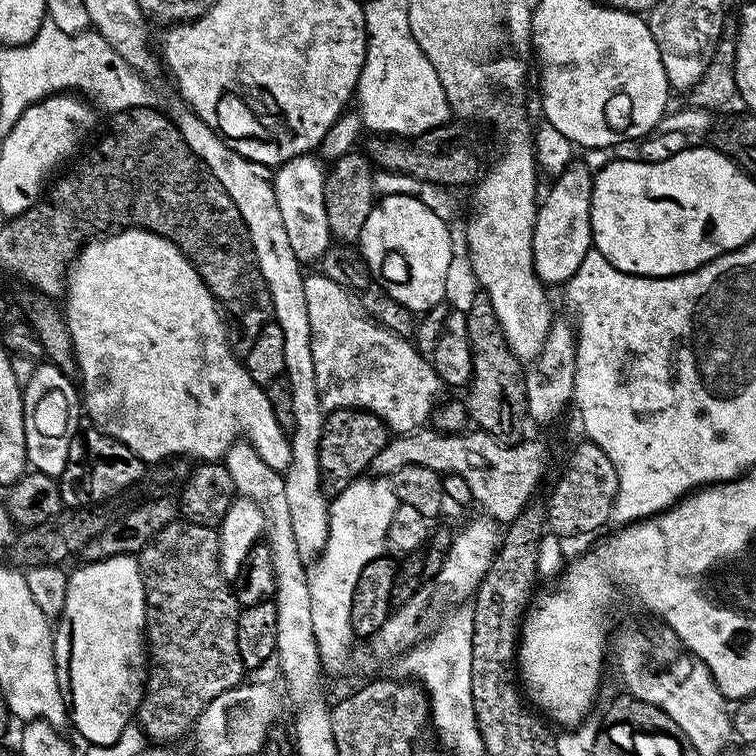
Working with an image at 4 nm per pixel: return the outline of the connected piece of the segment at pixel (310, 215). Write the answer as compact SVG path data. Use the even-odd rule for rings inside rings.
M309 154L287 160L275 169L274 175L273 186L277 192L279 213L282 214L291 249L301 262L319 261L334 244L334 237L327 222L326 199L323 197L325 165L315 155Z

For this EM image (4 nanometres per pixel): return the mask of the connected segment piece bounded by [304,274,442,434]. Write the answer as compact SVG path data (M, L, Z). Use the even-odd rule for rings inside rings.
M321 274L309 275L304 284L307 313L310 316L314 374L321 406L326 410L358 408L361 412L372 412L396 434L415 432L425 427L441 399L442 381L431 363L416 351L413 341L396 335L373 320L364 312L361 301L345 285L330 281Z

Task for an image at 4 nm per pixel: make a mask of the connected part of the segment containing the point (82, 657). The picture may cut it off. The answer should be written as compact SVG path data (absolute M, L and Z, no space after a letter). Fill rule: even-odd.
M135 555L108 557L102 561L94 561L92 563L81 563L81 568L76 573L72 572L68 577L68 589L66 590L66 602L65 608L62 610L58 623L55 625L52 634L52 649L54 650L54 666L56 667L56 673L58 674L58 686L62 690L64 695L64 703L68 705L68 714L70 717L71 727L76 727L76 732L82 739L88 740L89 745L100 744L102 747L110 746L114 742L118 742L118 738L122 734L122 730L126 730L133 723L134 717L137 715L140 707L140 699L144 697L144 685L146 683L146 625L144 622L144 579L140 573L140 562Z

